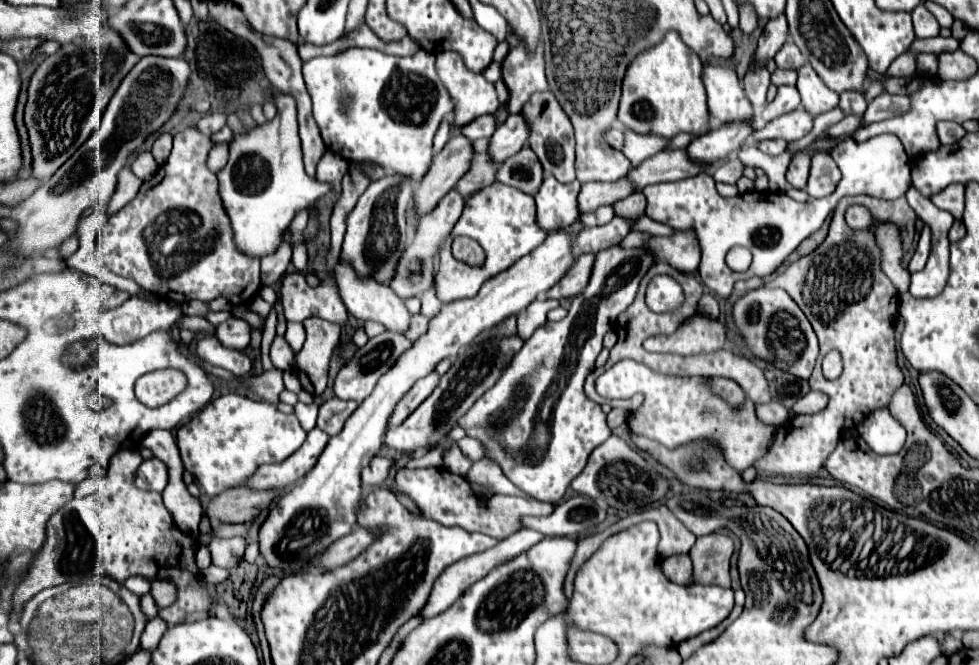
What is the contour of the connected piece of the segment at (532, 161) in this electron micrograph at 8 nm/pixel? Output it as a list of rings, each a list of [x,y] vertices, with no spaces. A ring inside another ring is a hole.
[[[524,147],[520,153],[516,153],[514,157],[508,157],[502,163],[496,177],[504,185],[520,189],[528,195],[536,195],[536,191],[544,181],[544,171],[536,153],[532,153],[530,147]]]

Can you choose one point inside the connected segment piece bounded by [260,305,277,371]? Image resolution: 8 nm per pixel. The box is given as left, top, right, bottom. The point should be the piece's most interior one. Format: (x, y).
(269, 332)

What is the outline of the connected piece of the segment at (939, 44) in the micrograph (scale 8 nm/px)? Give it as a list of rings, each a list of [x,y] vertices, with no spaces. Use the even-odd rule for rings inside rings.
[[[930,37],[930,39],[916,39],[910,47],[912,51],[926,51],[926,53],[934,53],[934,55],[940,55],[940,53],[946,53],[946,51],[956,51],[958,49],[958,41],[954,37]]]

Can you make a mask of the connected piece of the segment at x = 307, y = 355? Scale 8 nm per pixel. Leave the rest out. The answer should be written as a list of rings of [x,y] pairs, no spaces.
[[[312,317],[304,321],[306,343],[296,357],[296,375],[304,389],[312,395],[322,395],[328,383],[330,359],[340,343],[340,327],[330,321]]]

